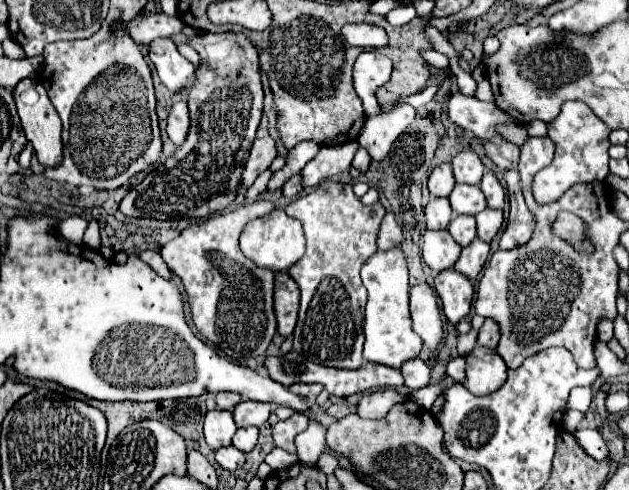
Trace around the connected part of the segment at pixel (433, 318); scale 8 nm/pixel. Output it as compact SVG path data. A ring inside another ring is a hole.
M418 284L410 290L412 330L424 340L430 350L436 350L442 340L442 320L438 300L428 284Z

